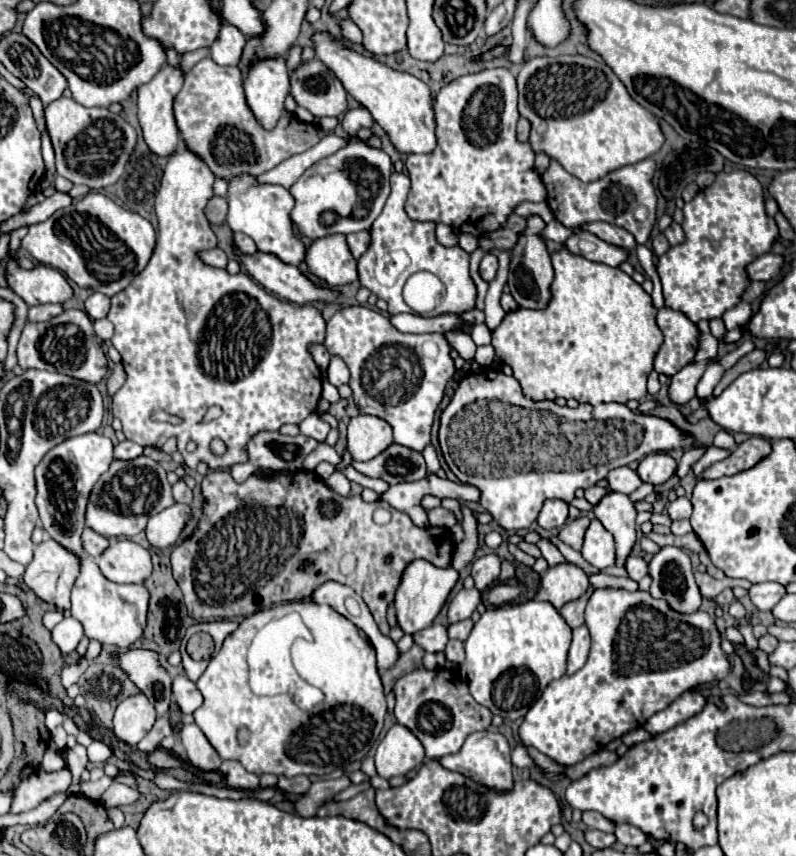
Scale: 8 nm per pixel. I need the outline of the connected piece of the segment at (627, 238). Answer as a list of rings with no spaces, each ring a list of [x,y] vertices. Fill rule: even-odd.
[[[593,222],[593,224],[585,224],[585,230],[593,232],[601,240],[605,240],[605,242],[617,246],[617,248],[623,248],[623,250],[629,250],[629,252],[637,248],[633,234],[629,234],[625,228],[619,228],[619,226],[607,224],[607,222]]]

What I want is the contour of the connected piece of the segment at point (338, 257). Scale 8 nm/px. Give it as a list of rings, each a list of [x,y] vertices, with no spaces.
[[[341,234],[315,240],[307,248],[305,264],[313,276],[325,280],[333,288],[357,280],[357,260]]]

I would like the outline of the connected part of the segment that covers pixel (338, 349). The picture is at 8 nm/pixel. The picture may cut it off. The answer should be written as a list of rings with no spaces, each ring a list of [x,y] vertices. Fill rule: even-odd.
[[[347,306],[337,310],[327,322],[327,336],[323,344],[331,356],[339,356],[351,370],[349,386],[353,388],[357,408],[363,414],[383,418],[393,428],[393,440],[397,444],[421,452],[429,444],[435,410],[439,408],[445,396],[445,386],[455,372],[455,364],[451,358],[453,348],[447,342],[445,334],[403,334],[391,326],[385,314],[367,306]]]

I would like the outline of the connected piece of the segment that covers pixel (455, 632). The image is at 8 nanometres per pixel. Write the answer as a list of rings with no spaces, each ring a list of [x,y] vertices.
[[[461,620],[461,622],[457,622],[457,624],[451,624],[451,626],[447,628],[447,632],[449,632],[449,638],[467,640],[471,628],[473,628],[473,622],[471,622],[471,620]]]

